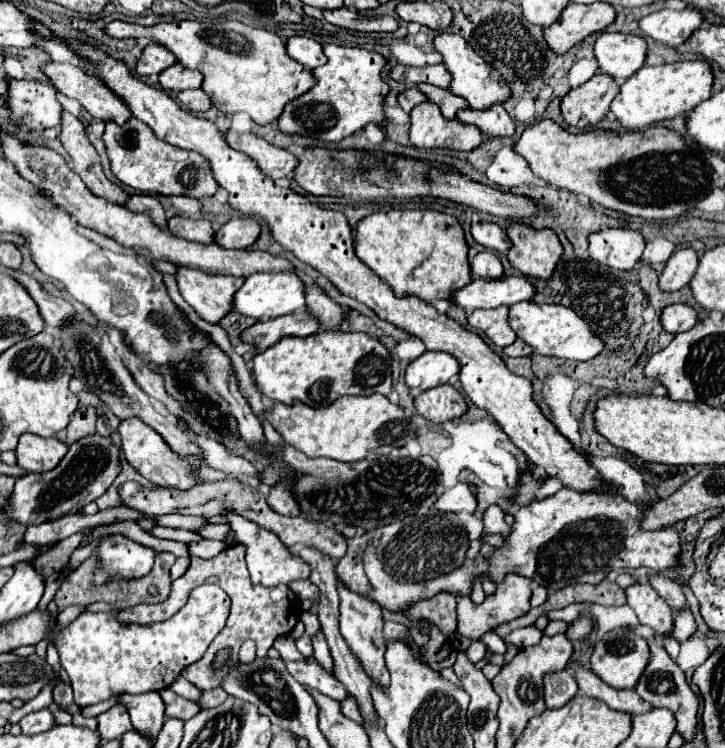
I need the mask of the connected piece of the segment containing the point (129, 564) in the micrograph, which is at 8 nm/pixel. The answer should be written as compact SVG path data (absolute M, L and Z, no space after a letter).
M111 535L99 545L97 557L99 557L99 571L93 581L101 585L109 581L113 575L131 579L149 573L153 567L155 551L137 541L127 539L125 535Z

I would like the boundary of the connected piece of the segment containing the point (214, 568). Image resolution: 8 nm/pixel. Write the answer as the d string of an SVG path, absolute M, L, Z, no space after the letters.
M235 543L235 545L227 547L225 551L221 551L219 555L215 555L213 559L193 557L187 573L183 577L179 577L177 581L173 581L171 593L169 593L167 601L161 601L161 603L155 603L155 605L135 605L133 609L119 611L117 613L117 619L121 623L127 623L127 625L129 623L153 625L153 623L165 621L173 613L177 613L183 607L183 603L185 603L185 599L187 599L187 595L191 593L193 587L203 585L207 581L215 581L231 597L233 611L231 611L231 615L229 615L227 625L223 627L223 631L209 645L207 653L199 661L187 665L187 669L183 669L183 673L181 673L181 677L185 677L189 683L193 683L199 689L213 689L213 687L219 687L221 681L223 681L221 671L213 671L211 669L211 661L215 657L215 651L219 651L223 647L231 647L233 649L233 657L235 657L237 651L239 651L239 647L243 645L243 641L253 639L257 643L257 657L267 657L267 651L271 649L271 645L275 643L275 639L281 637L281 635L289 635L291 629L299 621L299 613L297 613L297 611L301 611L299 599L289 591L289 587L255 587L251 583L251 579L249 579L243 553L245 553L243 545Z

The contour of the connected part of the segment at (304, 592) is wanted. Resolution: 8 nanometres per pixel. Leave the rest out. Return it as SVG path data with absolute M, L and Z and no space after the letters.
M303 579L303 581L297 581L297 583L291 583L289 587L291 587L291 591L293 591L299 599L311 599L311 601L319 599L319 587L313 585L309 579Z

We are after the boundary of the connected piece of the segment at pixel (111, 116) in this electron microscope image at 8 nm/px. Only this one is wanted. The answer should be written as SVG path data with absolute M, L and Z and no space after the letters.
M49 63L43 71L63 95L77 99L91 117L115 121L117 125L125 125L127 119L133 117L133 113L127 111L127 103L111 93L97 75L89 75L87 71L67 63Z

